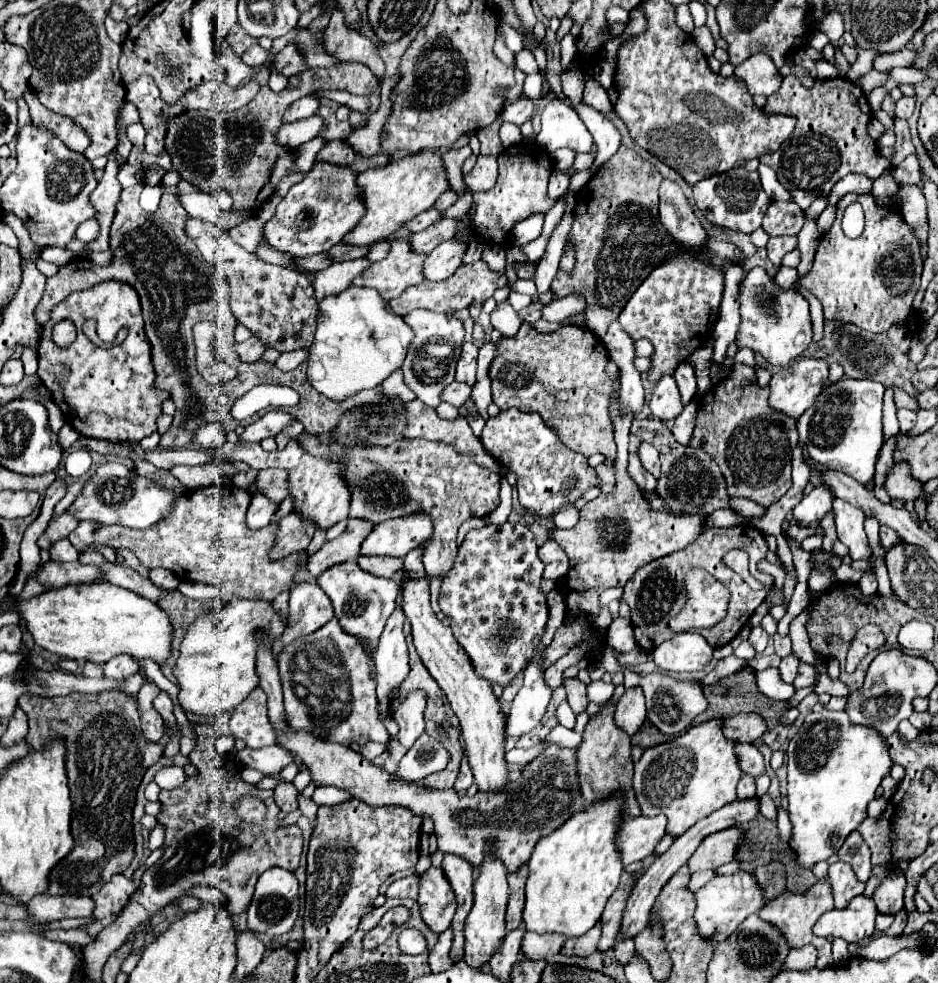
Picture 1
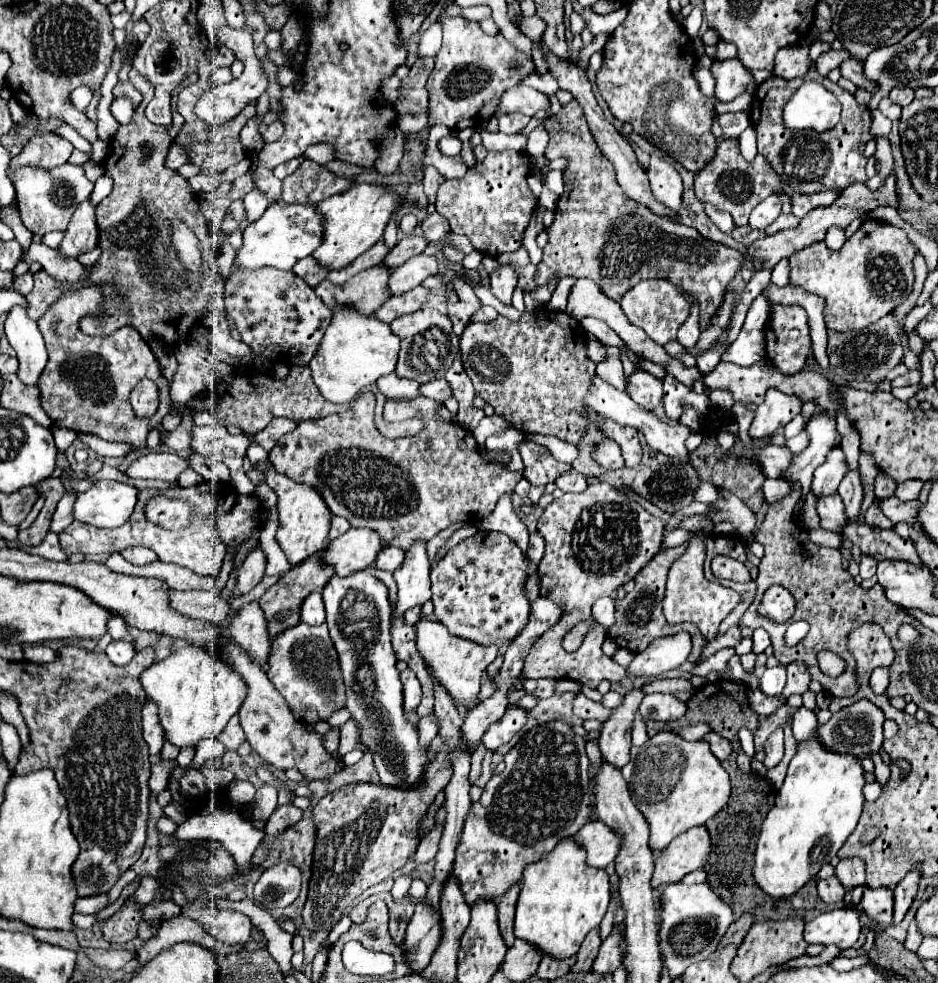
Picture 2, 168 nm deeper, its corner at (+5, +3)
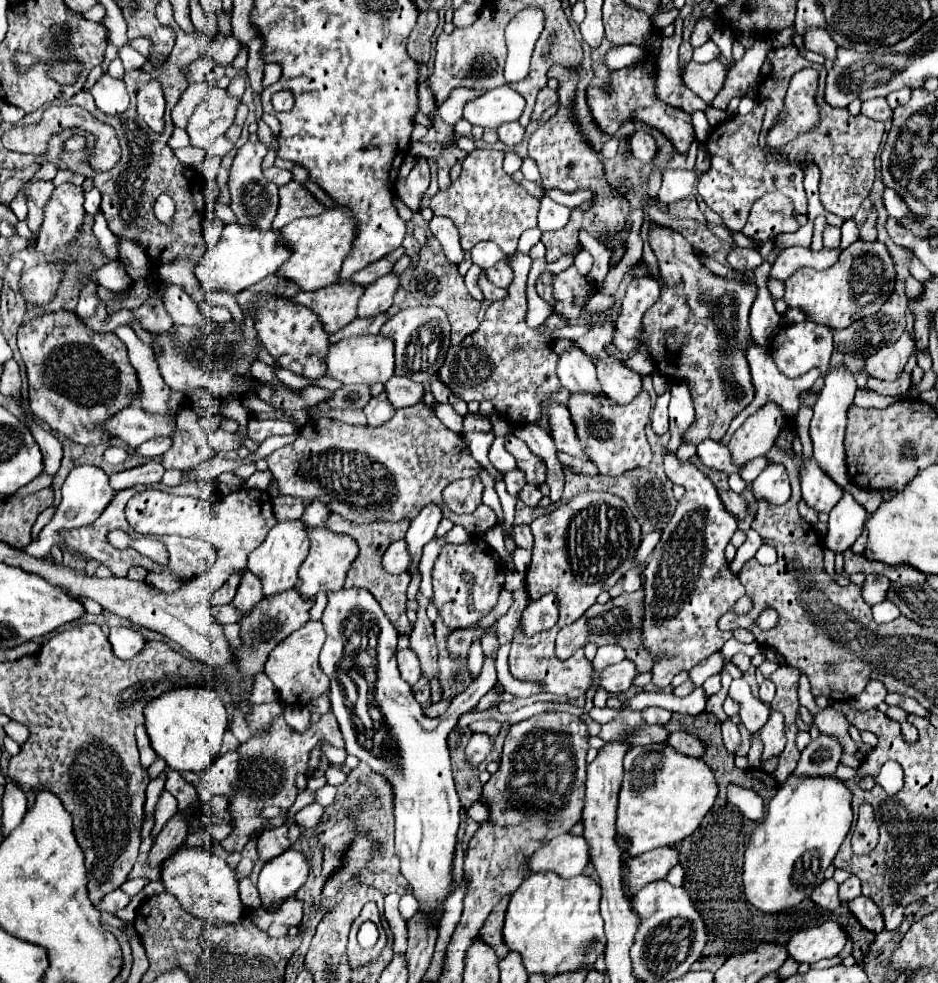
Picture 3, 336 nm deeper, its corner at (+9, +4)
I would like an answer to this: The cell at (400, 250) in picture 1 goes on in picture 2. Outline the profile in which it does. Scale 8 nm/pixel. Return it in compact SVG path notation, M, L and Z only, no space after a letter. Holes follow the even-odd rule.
M379 264L353 276L341 288L329 280L323 280L315 288L315 294L331 310L335 310L335 306L355 306L359 314L373 314L373 310L377 310L389 296L389 290L387 290L389 274L391 270Z

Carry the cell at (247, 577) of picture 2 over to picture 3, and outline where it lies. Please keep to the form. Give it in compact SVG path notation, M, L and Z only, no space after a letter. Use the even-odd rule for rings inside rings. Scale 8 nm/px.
M243 571L239 573L233 573L213 595L211 595L211 605L225 605L225 603L231 603L237 589L239 589L239 581L243 579Z

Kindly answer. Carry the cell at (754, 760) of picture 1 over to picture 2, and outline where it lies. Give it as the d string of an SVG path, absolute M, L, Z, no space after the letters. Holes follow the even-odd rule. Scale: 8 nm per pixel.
M709 732L709 734L705 734L705 736L703 736L703 740L705 740L705 742L709 742L711 752L713 752L719 760L725 760L725 758L731 754L731 744L729 744L729 740L721 738L719 734Z

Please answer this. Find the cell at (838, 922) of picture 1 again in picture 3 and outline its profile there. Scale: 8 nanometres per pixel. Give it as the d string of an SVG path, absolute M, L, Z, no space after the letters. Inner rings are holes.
M825 921L823 925L795 933L787 943L787 951L799 963L815 963L823 957L839 955L847 939L845 929L837 921Z

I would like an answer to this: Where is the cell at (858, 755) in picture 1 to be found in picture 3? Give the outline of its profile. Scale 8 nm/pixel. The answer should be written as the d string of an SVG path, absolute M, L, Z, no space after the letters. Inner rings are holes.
M791 773L779 785L777 795L771 799L767 807L767 817L753 829L747 851L745 851L743 889L751 905L755 905L757 909L765 913L777 913L777 911L795 907L797 903L801 903L805 897L811 895L815 885L823 883L823 873L831 865L835 853L839 851L853 823L851 797L853 795L849 787L845 785L845 781L833 775L801 777L801 775Z

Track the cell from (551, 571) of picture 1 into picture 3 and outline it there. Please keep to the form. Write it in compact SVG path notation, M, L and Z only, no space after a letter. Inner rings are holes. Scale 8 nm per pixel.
M517 525L513 535L515 535L517 547L521 547L521 549L531 549L533 547L533 533L527 525Z

